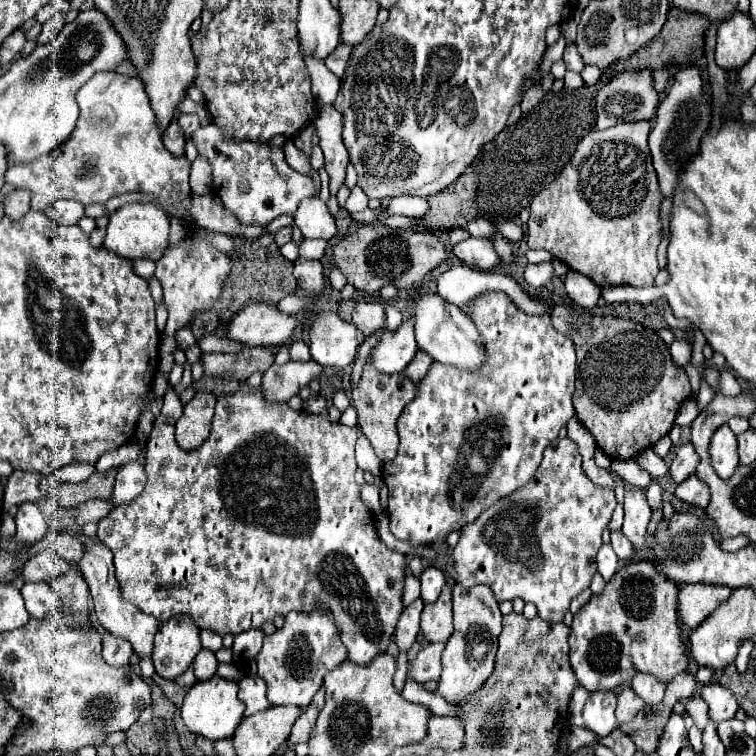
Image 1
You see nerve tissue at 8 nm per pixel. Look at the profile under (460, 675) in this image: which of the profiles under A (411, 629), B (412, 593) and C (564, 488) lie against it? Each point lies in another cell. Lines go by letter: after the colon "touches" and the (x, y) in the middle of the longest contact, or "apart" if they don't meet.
A: apart
B: apart
C: touches (480, 584)

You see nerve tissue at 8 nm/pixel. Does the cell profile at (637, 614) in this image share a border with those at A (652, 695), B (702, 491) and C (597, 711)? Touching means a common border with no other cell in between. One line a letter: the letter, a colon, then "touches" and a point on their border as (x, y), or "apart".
A: touches (650, 674)
B: apart
C: touches (603, 691)

